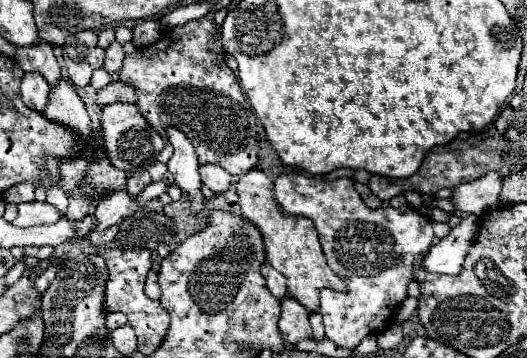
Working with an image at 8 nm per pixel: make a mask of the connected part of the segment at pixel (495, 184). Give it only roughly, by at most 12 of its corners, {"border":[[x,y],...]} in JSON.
{"border":[[502,176],[456,186],[452,204],[460,212],[486,214],[498,206]]}

